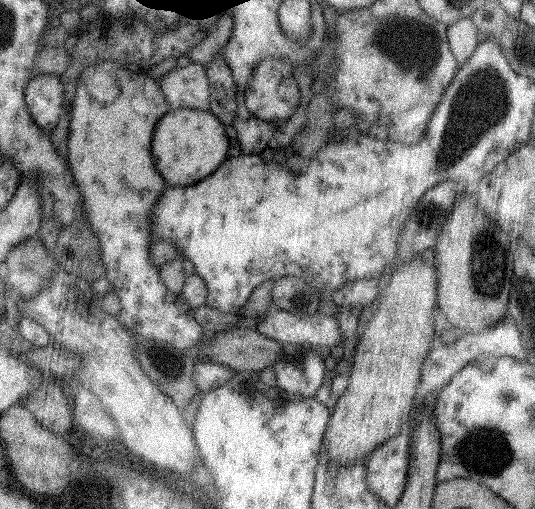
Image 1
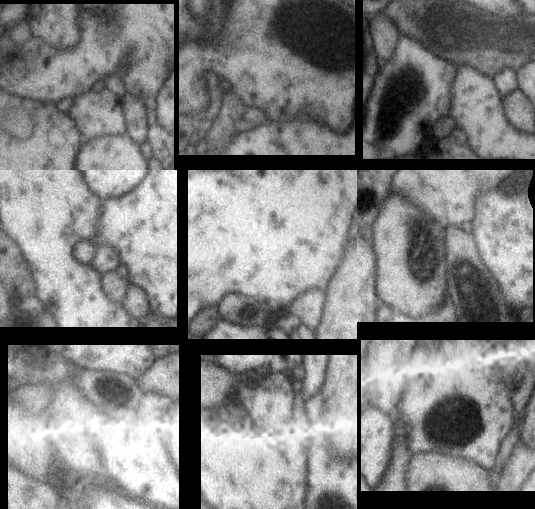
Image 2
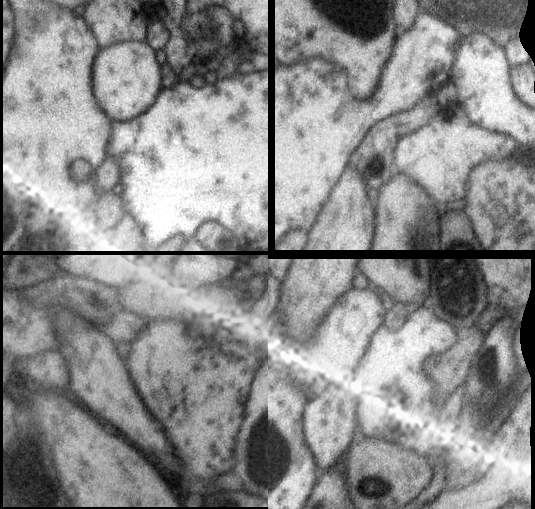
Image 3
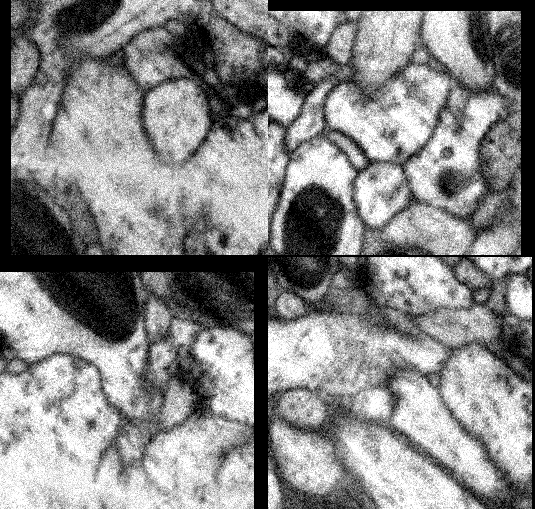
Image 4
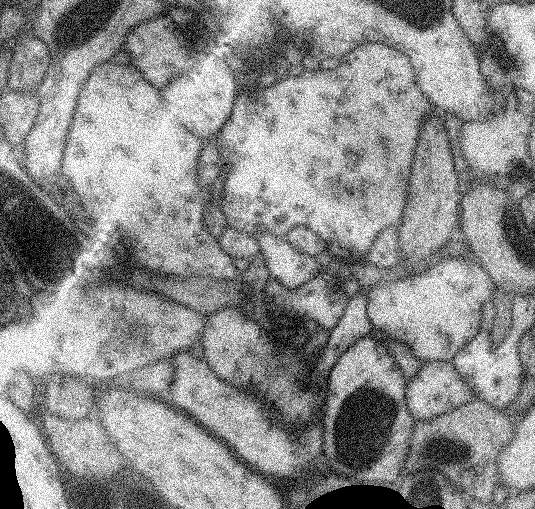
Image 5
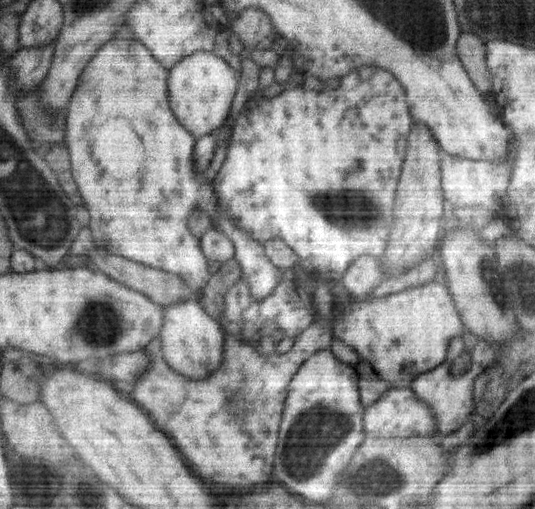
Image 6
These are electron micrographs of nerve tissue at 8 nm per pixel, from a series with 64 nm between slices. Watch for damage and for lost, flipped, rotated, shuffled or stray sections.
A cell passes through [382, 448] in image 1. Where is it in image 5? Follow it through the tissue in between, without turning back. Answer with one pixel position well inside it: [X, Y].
[438, 388]

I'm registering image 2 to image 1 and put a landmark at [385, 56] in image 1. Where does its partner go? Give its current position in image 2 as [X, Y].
[297, 45]

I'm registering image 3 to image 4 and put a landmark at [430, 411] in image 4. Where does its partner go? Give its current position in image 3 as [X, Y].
[113, 381]

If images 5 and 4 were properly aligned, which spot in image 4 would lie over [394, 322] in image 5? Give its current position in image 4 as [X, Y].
[351, 119]

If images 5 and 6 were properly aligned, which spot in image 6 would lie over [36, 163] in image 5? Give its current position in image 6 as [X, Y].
[34, 124]

